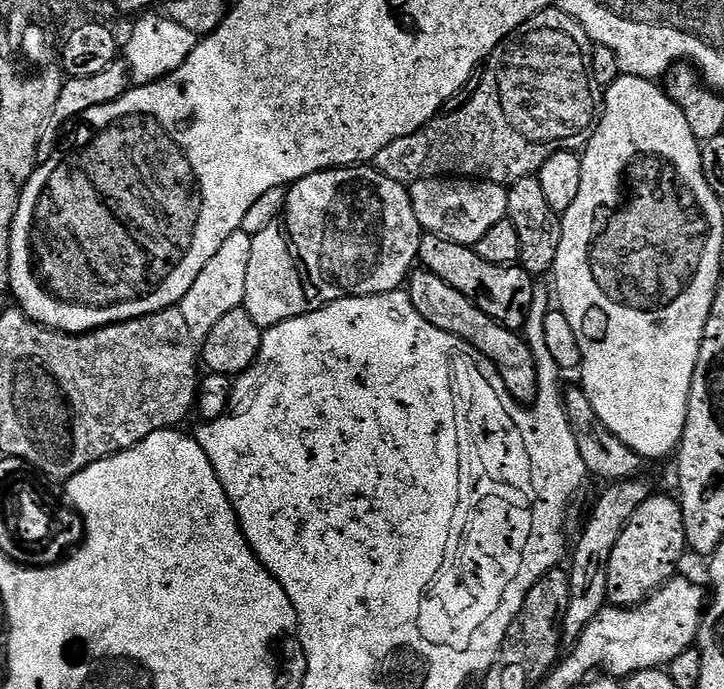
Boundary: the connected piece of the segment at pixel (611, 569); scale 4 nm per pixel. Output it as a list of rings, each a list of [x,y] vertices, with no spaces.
[[[653,494],[634,510],[634,518],[626,522],[614,554],[610,554],[610,566],[606,570],[608,598],[613,605],[630,608],[640,604],[661,588],[667,580],[677,575],[680,559],[688,548],[680,501],[675,495]]]

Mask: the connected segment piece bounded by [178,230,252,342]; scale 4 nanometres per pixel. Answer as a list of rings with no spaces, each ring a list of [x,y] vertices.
[[[243,230],[230,234],[226,242],[222,242],[222,247],[218,249],[218,254],[202,266],[202,274],[198,274],[198,279],[194,281],[194,286],[186,290],[186,298],[180,301],[178,307],[182,318],[186,318],[186,326],[190,326],[190,334],[198,342],[203,342],[214,330],[214,325],[230,314],[230,310],[241,307],[246,294],[246,270],[250,270],[250,250],[252,249],[252,237],[246,235]]]

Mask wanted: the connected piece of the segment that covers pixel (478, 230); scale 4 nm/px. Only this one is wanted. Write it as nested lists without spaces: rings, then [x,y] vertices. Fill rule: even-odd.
[[[437,178],[411,185],[412,205],[421,229],[459,244],[474,246],[486,230],[508,215],[508,188],[492,180],[475,178]]]

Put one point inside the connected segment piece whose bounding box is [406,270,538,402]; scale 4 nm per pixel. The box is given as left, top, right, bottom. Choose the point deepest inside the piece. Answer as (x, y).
(437, 302)

